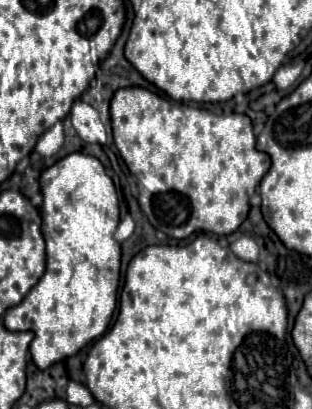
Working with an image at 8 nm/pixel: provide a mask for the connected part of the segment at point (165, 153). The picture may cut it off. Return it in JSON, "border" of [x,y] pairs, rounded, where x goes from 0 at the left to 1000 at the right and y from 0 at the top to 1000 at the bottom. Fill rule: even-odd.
{"border":[[[452,213],[381,218],[356,247],[356,306],[369,355],[439,438],[446,501],[478,545],[554,584],[599,584],[619,570],[670,565],[740,575],[798,526],[798,487],[862,418],[862,379],[824,369],[811,306],[792,281],[689,281],[554,242],[510,237]]]}

